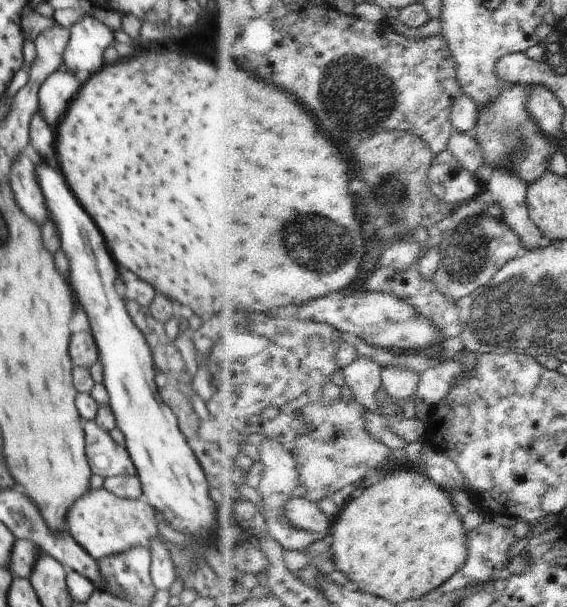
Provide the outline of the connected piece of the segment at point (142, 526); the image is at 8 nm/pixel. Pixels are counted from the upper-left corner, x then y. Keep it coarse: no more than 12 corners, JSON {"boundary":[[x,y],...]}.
{"boundary":[[91,489],[66,513],[96,560],[147,546],[156,509]]}

